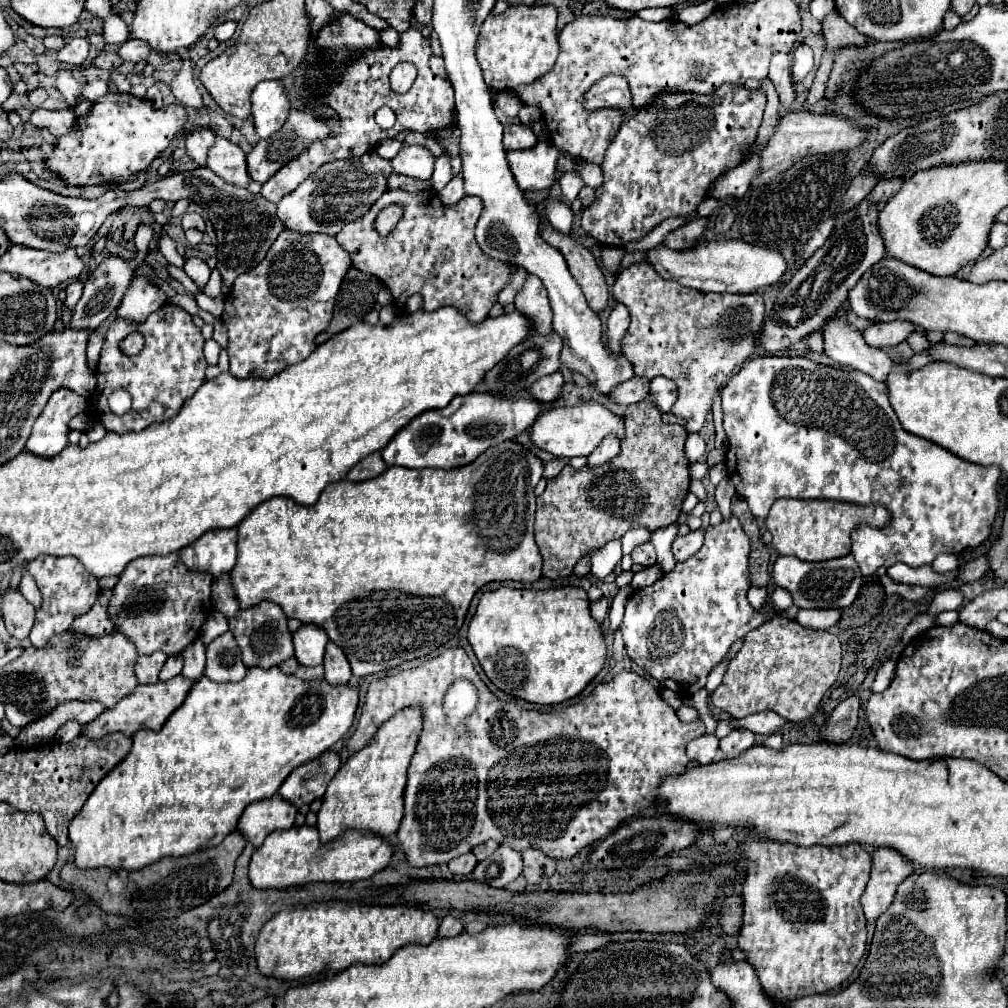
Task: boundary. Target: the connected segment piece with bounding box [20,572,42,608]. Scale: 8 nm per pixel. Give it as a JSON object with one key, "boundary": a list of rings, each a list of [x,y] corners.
{"boundary":[[[24,572],[24,574],[22,574],[20,592],[24,594],[24,598],[28,598],[28,602],[30,602],[30,604],[34,604],[34,608],[38,608],[38,606],[42,604],[42,596],[40,596],[40,590],[38,590],[38,586],[36,586],[34,578],[32,578],[28,572]]]}

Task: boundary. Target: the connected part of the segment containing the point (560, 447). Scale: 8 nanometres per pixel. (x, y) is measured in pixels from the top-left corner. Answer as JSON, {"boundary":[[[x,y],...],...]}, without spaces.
{"boundary":[[[590,400],[590,402],[582,402],[578,406],[568,406],[568,408],[554,408],[544,412],[532,426],[530,436],[534,440],[536,446],[544,448],[546,452],[550,452],[552,456],[564,456],[564,458],[572,458],[572,456],[588,456],[594,448],[600,446],[600,442],[606,436],[616,436],[618,440],[624,438],[624,418],[610,412],[606,406]]]}

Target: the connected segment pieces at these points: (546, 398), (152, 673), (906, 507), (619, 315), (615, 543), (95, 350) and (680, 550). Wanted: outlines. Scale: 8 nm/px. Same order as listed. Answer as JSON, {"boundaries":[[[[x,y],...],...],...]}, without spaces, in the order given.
{"boundaries":[[[[554,372],[550,376],[542,376],[540,380],[536,380],[532,386],[530,386],[530,392],[540,400],[540,402],[550,402],[550,400],[556,400],[562,392],[562,386],[564,386],[564,378],[560,372]]],[[[150,654],[150,656],[138,656],[136,660],[136,676],[140,684],[154,684],[158,682],[160,668],[166,662],[166,654]]],[[[758,356],[752,358],[742,366],[738,374],[730,378],[730,382],[722,390],[722,412],[724,412],[724,432],[728,436],[728,454],[726,454],[726,466],[728,466],[728,476],[736,486],[736,492],[746,498],[750,512],[758,518],[766,518],[770,506],[778,498],[798,498],[798,500],[840,500],[840,502],[850,502],[850,504],[880,504],[884,506],[892,520],[886,528],[874,530],[870,526],[860,526],[852,532],[852,556],[860,566],[862,576],[872,576],[880,566],[892,566],[896,562],[904,562],[908,566],[922,566],[930,564],[938,554],[948,552],[948,554],[958,554],[966,548],[976,548],[980,542],[984,542],[990,536],[990,528],[994,522],[994,516],[998,512],[998,496],[996,496],[996,484],[1000,478],[1000,468],[998,466],[980,466],[972,464],[968,460],[958,458],[950,450],[914,436],[906,432],[900,426],[900,420],[896,418],[894,408],[890,406],[888,400],[888,386],[884,382],[876,382],[870,376],[856,372],[856,370],[836,370],[830,366],[816,364],[808,358],[778,358],[778,356]]],[[[618,303],[607,321],[607,346],[614,354],[620,354],[620,340],[624,338],[630,324],[627,308]]],[[[612,540],[604,544],[602,548],[596,548],[595,551],[586,555],[591,562],[591,573],[599,580],[604,580],[612,572],[622,558],[620,550],[620,540]]],[[[93,332],[88,340],[86,355],[90,369],[95,369],[98,364],[104,340],[105,337],[98,332]]],[[[694,530],[686,536],[678,536],[672,542],[672,554],[676,562],[686,562],[690,556],[694,556],[704,544],[704,530]]]]}

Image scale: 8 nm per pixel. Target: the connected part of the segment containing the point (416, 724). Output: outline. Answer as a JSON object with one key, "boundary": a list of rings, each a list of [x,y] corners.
{"boundary":[[[406,708],[382,724],[382,728],[364,750],[346,760],[346,764],[328,784],[328,790],[322,798],[316,824],[322,844],[332,842],[346,830],[372,832],[382,838],[390,838],[398,830],[404,814],[402,792],[406,786],[406,770],[420,738],[420,730],[420,710]]]}

